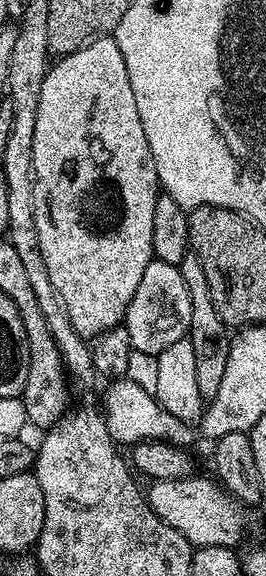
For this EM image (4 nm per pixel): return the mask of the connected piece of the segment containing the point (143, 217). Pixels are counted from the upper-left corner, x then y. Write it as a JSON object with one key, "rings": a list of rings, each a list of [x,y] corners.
{"rings":[[[95,37],[83,44],[69,55],[61,56],[47,70],[44,85],[40,85],[40,109],[36,109],[36,134],[32,137],[32,165],[34,166],[34,208],[36,209],[36,233],[40,233],[40,253],[44,253],[44,265],[48,269],[48,277],[52,277],[52,285],[56,285],[56,293],[60,293],[60,301],[64,309],[68,309],[68,317],[82,338],[90,341],[102,335],[108,329],[119,326],[126,318],[126,310],[132,301],[132,293],[136,293],[136,285],[140,285],[140,277],[144,277],[144,269],[148,269],[151,259],[154,258],[152,249],[152,213],[156,209],[156,201],[160,194],[160,184],[156,173],[156,161],[152,161],[152,149],[148,149],[148,137],[144,137],[144,125],[140,121],[140,113],[136,113],[136,93],[132,93],[132,81],[128,81],[128,69],[124,65],[124,53],[120,53],[120,45],[112,37]]]}

